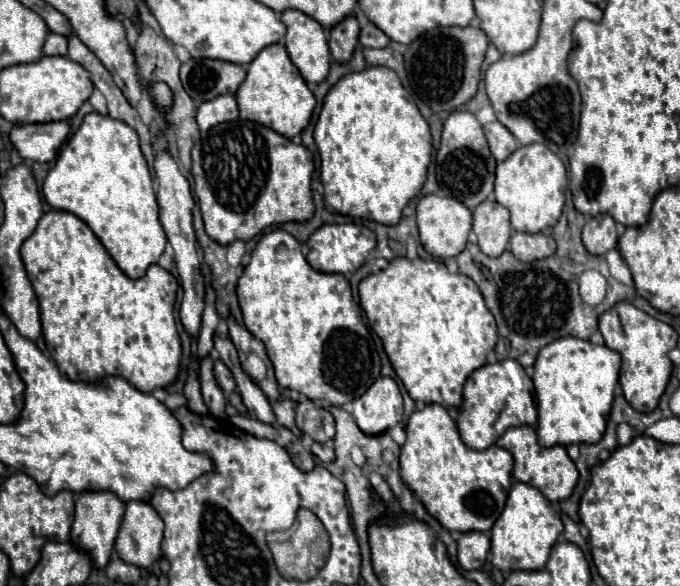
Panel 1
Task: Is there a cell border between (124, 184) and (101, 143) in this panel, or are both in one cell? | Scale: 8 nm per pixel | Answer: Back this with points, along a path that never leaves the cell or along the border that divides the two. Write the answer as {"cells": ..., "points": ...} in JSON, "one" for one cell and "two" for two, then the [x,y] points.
{"cells":"one","points":[[111,178]]}

